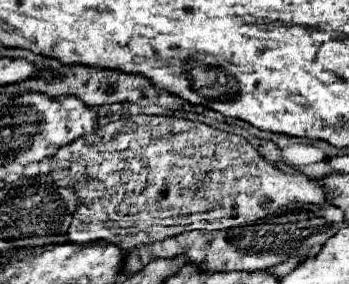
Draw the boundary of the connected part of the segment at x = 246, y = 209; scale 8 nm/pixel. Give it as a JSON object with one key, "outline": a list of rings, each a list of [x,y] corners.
{"outline":[[[137,115],[127,121],[113,121],[59,147],[51,159],[51,175],[57,185],[69,187],[79,195],[79,209],[69,227],[69,241],[91,243],[101,239],[117,243],[125,251],[193,229],[217,231],[251,225],[289,203],[329,203],[319,179],[311,179],[303,173],[283,173],[265,161],[245,137],[219,131],[199,121],[165,115]]]}

